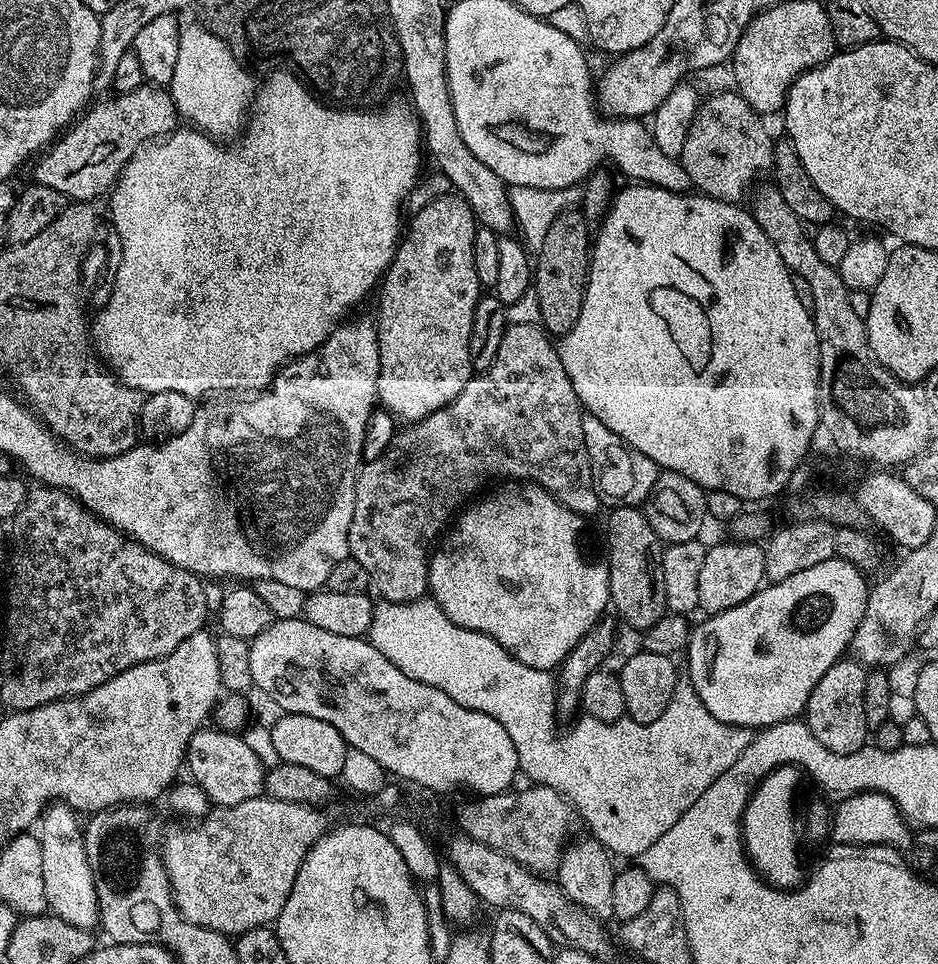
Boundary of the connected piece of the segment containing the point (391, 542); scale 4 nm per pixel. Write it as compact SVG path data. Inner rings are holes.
M509 324L502 334L502 346L498 346L498 354L495 355L494 362L490 362L490 366L485 372L473 374L466 382L466 386L462 386L462 394L458 394L458 398L454 398L444 408L438 409L437 412L430 414L426 418L409 423L405 427L408 429L405 432L398 433L389 442L388 449L381 456L374 457L369 464L367 461L361 467L360 473L356 476L354 518L350 522L350 534L348 535L348 550L351 559L358 561L366 570L366 574L370 574L374 588L377 588L384 595L381 597L387 603L408 604L411 600L421 599L429 591L428 566L430 563L430 549L437 543L441 533L449 527L454 513L465 503L463 500L467 496L473 495L472 497L475 497L477 495L475 492L487 480L509 479L508 481L512 482L538 484L541 488L546 489L554 498L558 498L558 502L562 502L570 510L574 510L582 517L591 518L596 511L601 511L602 505L592 485L590 458L586 454L586 438L582 438L582 422L584 418L585 413L581 409L580 399L574 394L574 386L570 382L570 378L566 378L566 370L562 366L562 358L560 357L557 345L553 343L548 333L544 331L540 324Z

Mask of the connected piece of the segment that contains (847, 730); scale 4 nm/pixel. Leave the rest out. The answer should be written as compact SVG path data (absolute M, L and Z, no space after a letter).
M842 658L822 678L818 678L818 686L808 699L808 706L802 716L808 729L826 746L826 750L834 750L838 754L857 752L869 743L870 729L866 722L866 710L862 710L862 694L866 690L866 678L869 669L855 658Z

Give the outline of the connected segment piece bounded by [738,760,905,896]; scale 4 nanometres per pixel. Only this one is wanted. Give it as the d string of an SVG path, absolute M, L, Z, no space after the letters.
M780 760L780 764L772 764L770 774L760 776L760 780L756 780L754 790L749 790L746 797L746 804L740 807L740 820L738 822L738 846L740 847L741 858L746 858L746 866L748 872L752 872L756 876L758 882L762 882L765 890L776 890L780 896L797 896L798 890L807 890L812 888L814 882L814 874L818 874L822 870L822 866L827 866L834 854L855 854L863 860L873 859L874 854L892 854L897 851L892 844L884 844L884 840L836 840L836 816L840 816L840 808L844 808L844 804L848 804L848 800L860 800L860 796L880 796L880 800L888 800L888 804L892 804L892 808L896 808L896 816L905 816L902 810L900 800L896 800L892 796L892 792L883 792L883 790L862 790L860 788L852 788L850 790L838 790L836 784L824 784L818 782L814 778L812 768L808 768L804 764L800 764L800 760Z

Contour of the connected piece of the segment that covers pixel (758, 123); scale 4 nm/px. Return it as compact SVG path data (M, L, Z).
M735 90L720 92L701 103L678 158L697 193L740 204L743 196L753 191L756 176L767 173L772 166L774 136L768 133L764 120Z

